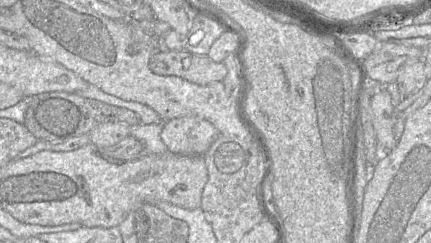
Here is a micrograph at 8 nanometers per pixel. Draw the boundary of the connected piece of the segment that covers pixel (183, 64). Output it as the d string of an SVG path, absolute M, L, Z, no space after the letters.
M161 49L152 55L149 67L155 74L178 76L198 85L223 81L228 73L223 62L214 62L207 55L187 50Z

